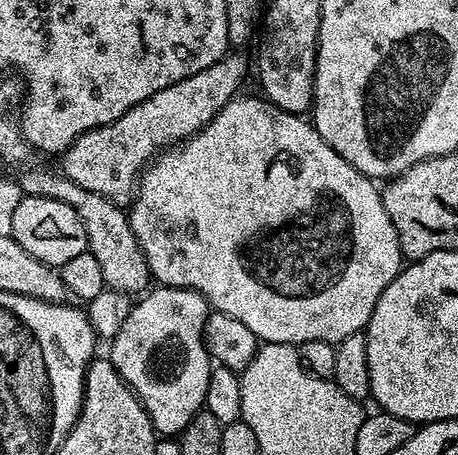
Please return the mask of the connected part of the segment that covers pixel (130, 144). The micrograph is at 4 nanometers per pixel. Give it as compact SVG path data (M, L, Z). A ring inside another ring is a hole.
M235 50L228 51L213 66L205 66L205 70L197 70L189 78L181 82L173 82L173 86L165 86L165 90L157 90L145 102L125 110L121 118L109 122L105 126L97 126L85 134L78 136L61 154L61 171L67 179L77 182L77 186L85 186L85 190L93 190L93 194L101 194L101 198L109 198L120 206L130 205L136 191L137 181L144 168L155 159L160 150L166 150L200 132L205 125L221 111L223 107L240 95L243 79L247 76L247 60Z

